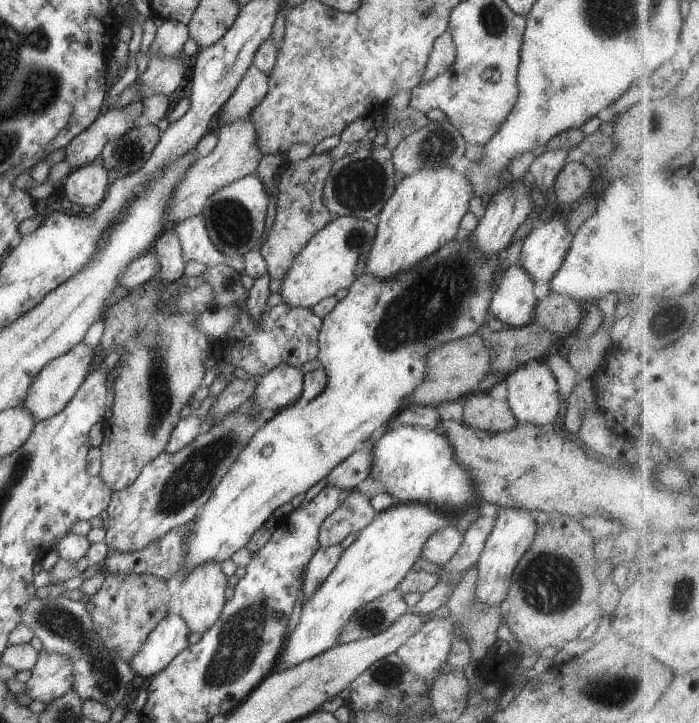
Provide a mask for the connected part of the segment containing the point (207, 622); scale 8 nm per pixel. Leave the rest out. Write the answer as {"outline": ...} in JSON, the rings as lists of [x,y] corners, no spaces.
{"outline":[[[206,562],[182,578],[180,592],[176,595],[180,599],[178,616],[188,624],[192,633],[206,633],[210,630],[214,623],[219,620],[220,612],[226,604],[224,591],[228,588],[228,578],[220,567],[220,563]]]}

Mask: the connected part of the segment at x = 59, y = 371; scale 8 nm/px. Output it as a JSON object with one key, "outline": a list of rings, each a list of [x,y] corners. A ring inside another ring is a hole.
{"outline":[[[80,342],[72,350],[50,362],[34,378],[34,382],[30,386],[30,390],[28,390],[28,396],[24,400],[23,408],[26,408],[34,416],[36,423],[64,410],[64,406],[67,406],[68,402],[74,398],[76,390],[80,388],[84,380],[89,376],[90,364],[92,364],[94,356],[95,348]]]}

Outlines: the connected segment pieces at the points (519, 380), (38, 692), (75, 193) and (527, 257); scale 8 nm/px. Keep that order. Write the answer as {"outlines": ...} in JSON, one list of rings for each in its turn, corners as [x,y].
{"outlines":[[[[530,360],[526,365],[509,373],[504,381],[508,386],[507,402],[518,423],[529,423],[538,427],[550,428],[558,418],[561,397],[555,377],[546,364]]],[[[40,651],[31,671],[32,676],[26,682],[25,693],[34,701],[50,704],[73,688],[72,662],[64,654]]],[[[101,161],[89,163],[78,169],[73,169],[61,185],[64,186],[64,194],[72,204],[81,207],[98,207],[106,196],[108,185],[112,182],[109,169]]],[[[554,218],[546,224],[539,224],[536,229],[524,240],[523,250],[520,250],[518,265],[522,266],[535,282],[549,282],[564,262],[564,258],[571,246],[573,235],[563,220]]]]}

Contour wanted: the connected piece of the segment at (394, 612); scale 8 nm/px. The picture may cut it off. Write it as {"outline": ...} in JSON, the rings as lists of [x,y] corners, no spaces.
{"outline":[[[395,589],[362,605],[346,622],[340,645],[364,640],[390,628],[410,610],[402,595]]]}

